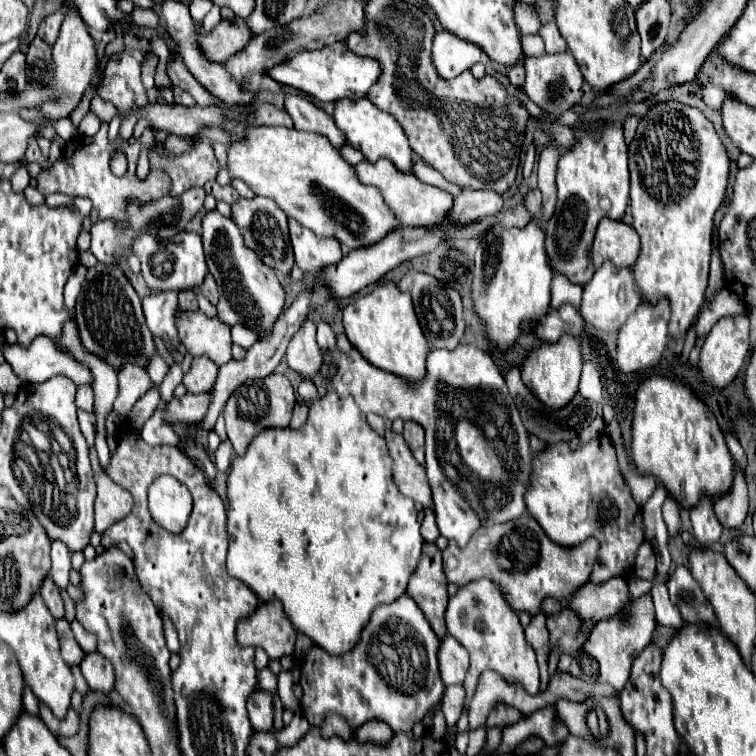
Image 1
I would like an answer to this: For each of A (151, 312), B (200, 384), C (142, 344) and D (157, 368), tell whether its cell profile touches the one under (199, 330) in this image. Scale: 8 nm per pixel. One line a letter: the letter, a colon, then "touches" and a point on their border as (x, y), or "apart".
A: touches (176, 327)
B: touches (207, 357)
C: apart
D: apart

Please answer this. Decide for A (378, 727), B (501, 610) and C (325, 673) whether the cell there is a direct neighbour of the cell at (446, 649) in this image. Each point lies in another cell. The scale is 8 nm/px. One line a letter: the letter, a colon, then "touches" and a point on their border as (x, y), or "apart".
A: apart
B: touches (466, 650)
C: touches (438, 659)

